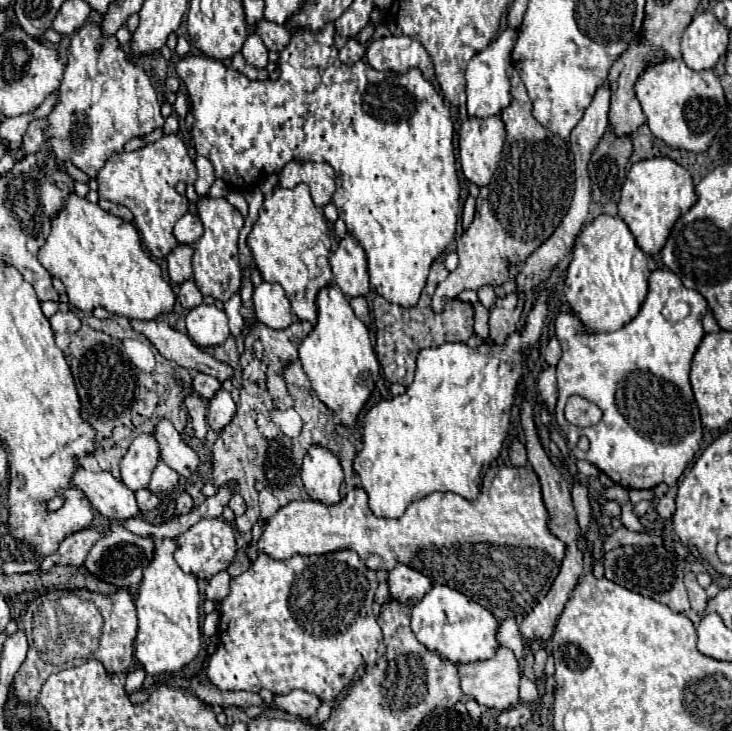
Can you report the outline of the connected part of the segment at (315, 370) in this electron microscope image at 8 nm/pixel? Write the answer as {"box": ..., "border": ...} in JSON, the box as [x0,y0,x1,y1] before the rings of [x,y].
{"box":[300,286,380,426],"border":[[[326,286],[318,294],[318,322],[300,344],[300,362],[310,378],[314,394],[324,402],[344,426],[354,426],[380,376],[380,366],[370,342],[368,328],[354,316],[346,296],[336,286]]]}

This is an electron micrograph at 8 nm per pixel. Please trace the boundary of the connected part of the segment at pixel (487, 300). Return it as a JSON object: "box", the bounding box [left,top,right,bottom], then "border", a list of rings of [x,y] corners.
{"box":[476,286,498,308],"border":[[[482,286],[476,294],[478,294],[478,300],[480,300],[486,308],[490,308],[490,306],[496,302],[496,298],[498,298],[492,286]]]}

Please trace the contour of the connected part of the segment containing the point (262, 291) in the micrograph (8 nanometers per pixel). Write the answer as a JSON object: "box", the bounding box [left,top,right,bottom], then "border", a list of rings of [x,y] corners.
{"box":[254,282,292,330],"border":[[[262,282],[254,288],[254,306],[256,306],[256,318],[264,322],[268,328],[282,330],[292,324],[292,312],[290,302],[282,290],[280,284]]]}

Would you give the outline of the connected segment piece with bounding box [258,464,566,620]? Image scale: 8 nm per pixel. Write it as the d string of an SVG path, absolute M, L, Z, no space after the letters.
M490 466L484 476L478 500L470 502L454 492L432 492L422 500L412 502L400 518L378 518L368 508L368 494L354 486L340 504L327 506L312 500L298 500L282 506L276 516L264 526L258 550L276 560L292 558L296 554L326 554L336 550L354 550L370 570L392 570L396 564L408 564L434 582L460 590L480 606L488 608L496 618L518 618L534 608L550 590L560 562L564 558L564 544L548 530L548 512L542 502L540 482L530 466Z

